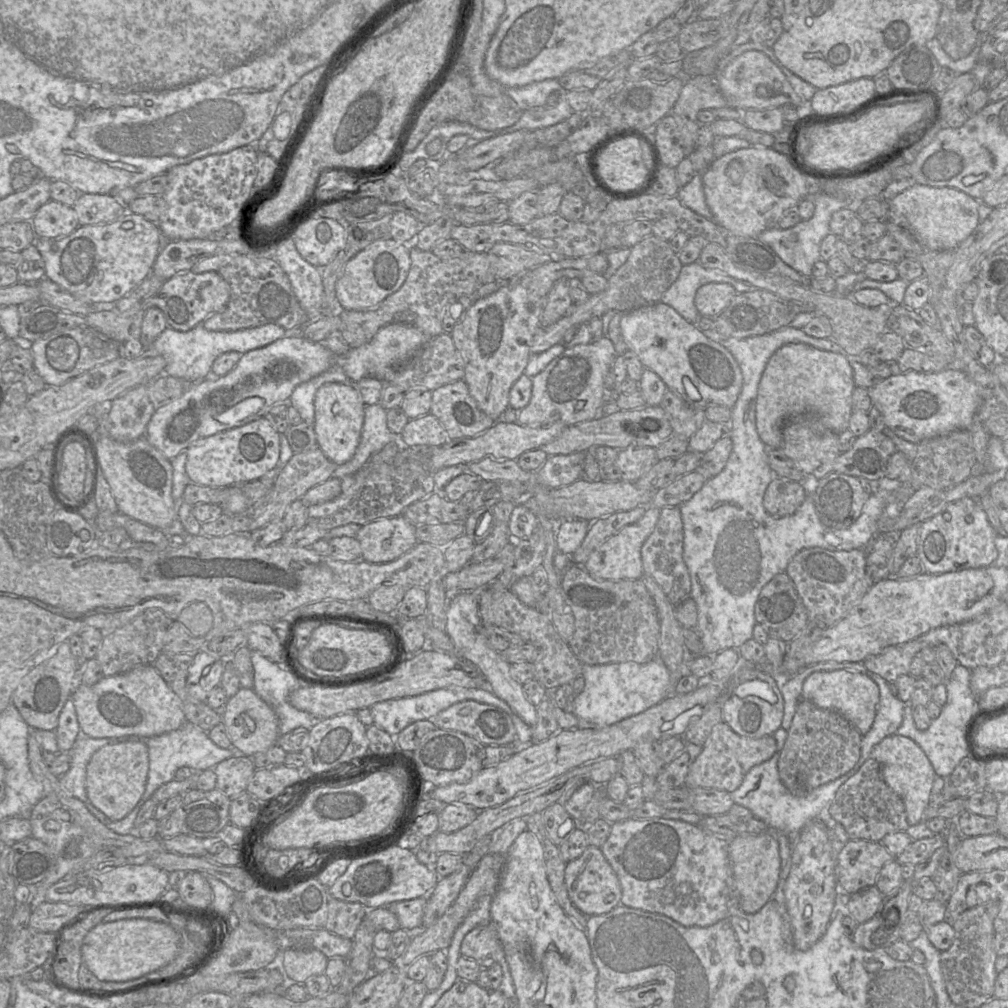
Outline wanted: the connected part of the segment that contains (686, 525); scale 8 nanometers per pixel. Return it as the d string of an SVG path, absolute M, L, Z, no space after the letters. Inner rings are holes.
M817 310L814 312L807 312L807 313L799 313L790 323L789 326L784 326L781 327L777 330L771 331L769 333L765 333L762 335L757 335L757 336L750 336L747 338L728 338L724 337L714 330L705 330L702 331L709 339L720 343L723 347L725 347L735 358L736 362L738 363L741 373L742 373L742 378L743 378L743 384L742 384L742 390L738 396L736 404L733 406L731 409L731 420L730 420L730 438L732 440L732 451L731 454L728 458L728 461L724 467L724 469L717 474L716 476L712 477L711 479L707 480L707 482L703 485L703 487L696 492L691 499L688 501L684 502L679 506L681 517L682 517L682 522L683 522L683 531L684 531L684 542L683 542L683 559L684 562L688 568L690 578L691 578L691 598L695 601L696 606L697 606L697 612L698 612L698 621L697 625L695 627L696 632L699 634L702 645L703 645L703 652L702 654L707 654L707 655L715 655L718 652L728 649L728 648L733 648L733 649L738 649L743 643L745 643L747 640L750 640L752 638L753 634L753 628L757 624L755 615L754 615L754 607L756 604L756 601L758 599L758 596L760 594L761 589L777 574L781 574L785 572L790 560L795 556L796 553L798 553L802 549L806 548L814 548L814 547L820 547L823 549L830 550L830 548L834 548L834 545L830 545L829 543L826 542L825 540L825 534L830 533L833 536L837 536L837 534L841 534L842 532L836 532L837 530L829 529L826 526L824 526L817 513L815 510L814 506L814 501L813 501L813 496L807 495L805 501L802 503L802 505L796 510L796 512L790 516L782 517L782 518L776 518L771 515L769 515L764 506L763 506L763 497L766 488L770 484L770 482L776 478L774 472L769 466L768 463L768 458L767 458L767 447L765 444L761 441L757 429L756 429L756 401L757 401L757 395L758 395L758 387L763 375L763 372L767 366L767 363L771 356L782 346L791 344L791 343L805 343L810 346L813 346L817 349L824 350L824 351L829 351L829 352L834 352L841 354L845 356L850 362L854 361L853 357L856 355L849 355L841 346L833 342L832 340L828 338L815 338L812 336L809 336L806 334L802 328L809 323L813 318L818 316Z

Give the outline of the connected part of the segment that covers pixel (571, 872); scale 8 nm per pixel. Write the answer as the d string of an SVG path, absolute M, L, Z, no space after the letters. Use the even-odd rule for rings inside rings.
M589 845L579 858L567 863L564 879L571 902L587 917L606 914L621 905L619 879L599 847Z

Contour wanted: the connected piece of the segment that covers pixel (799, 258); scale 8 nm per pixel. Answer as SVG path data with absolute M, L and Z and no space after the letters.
M822 190L807 197L812 197L815 205L814 215L809 220L801 221L788 229L771 228L764 230L756 238L768 244L775 253L794 270L806 277L811 277L814 264L821 259L820 244L822 240L830 234L829 225L833 213L844 208L852 207L857 203L838 199Z

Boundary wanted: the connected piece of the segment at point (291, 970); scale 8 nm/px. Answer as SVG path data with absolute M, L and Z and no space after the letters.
M287 949L282 953L284 983L303 984L312 976L324 974L329 960L315 949Z

